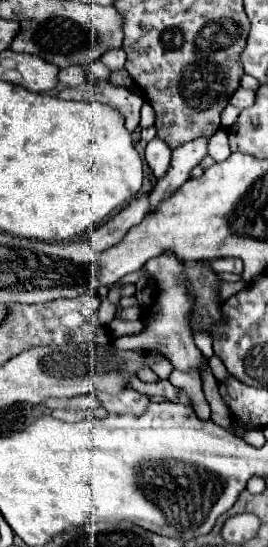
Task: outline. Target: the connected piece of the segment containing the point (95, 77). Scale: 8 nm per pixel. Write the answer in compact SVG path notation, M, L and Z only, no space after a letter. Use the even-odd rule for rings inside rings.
M100 61L86 63L84 69L86 69L86 79L88 81L104 81L104 79L110 77L110 69L104 63L100 63Z

